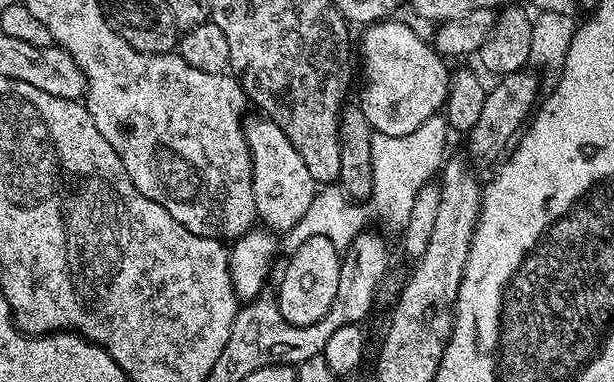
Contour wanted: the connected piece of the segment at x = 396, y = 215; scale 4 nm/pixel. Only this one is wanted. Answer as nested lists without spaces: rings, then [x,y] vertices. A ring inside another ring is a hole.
[[[437,114],[424,121],[420,128],[404,137],[388,137],[375,132],[372,137],[373,189],[385,221],[396,231],[403,230],[416,201],[418,190],[429,184],[430,174],[437,172],[446,157],[446,137],[450,131],[446,120]]]

